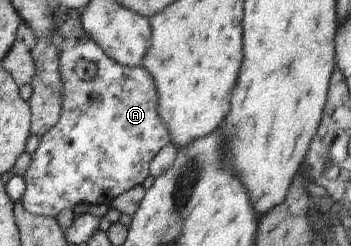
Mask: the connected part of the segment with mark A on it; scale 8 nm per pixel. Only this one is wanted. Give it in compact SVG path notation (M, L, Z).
M90 38L67 39L61 46L59 67L63 81L61 117L57 125L41 137L39 147L31 154L31 164L23 175L27 189L20 200L28 213L51 218L56 218L65 210L73 210L81 203L109 207L113 199L143 184L150 175L149 167L155 155L171 143L167 125L159 116L157 87L145 67L127 67L116 63Z

